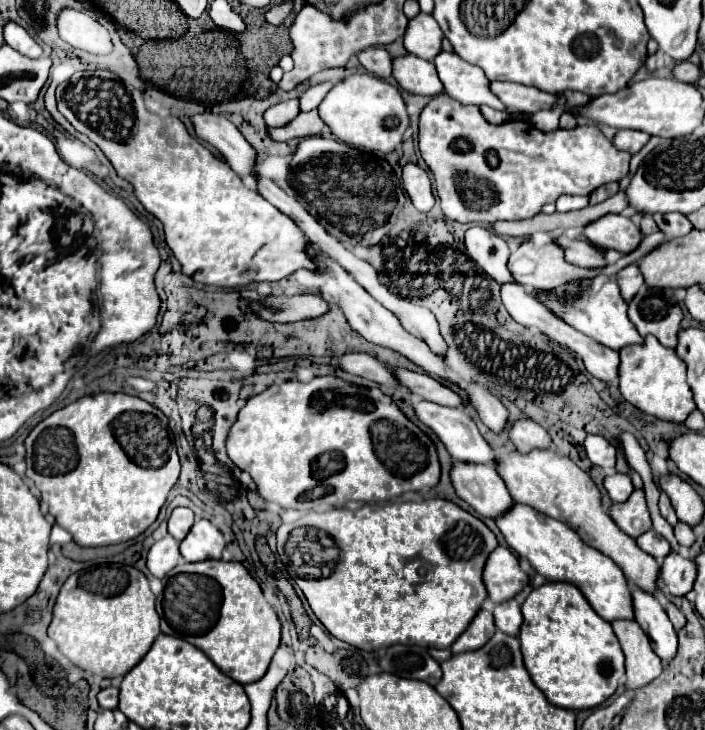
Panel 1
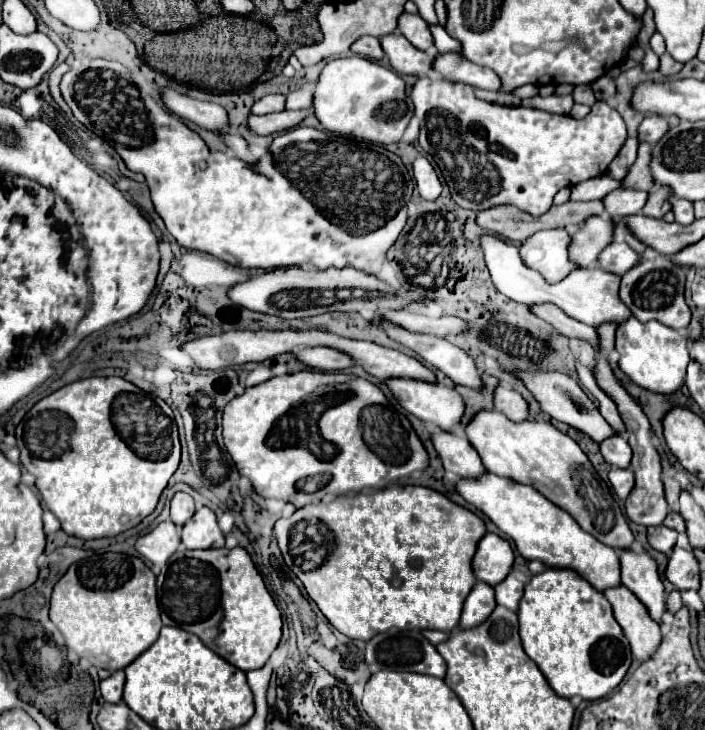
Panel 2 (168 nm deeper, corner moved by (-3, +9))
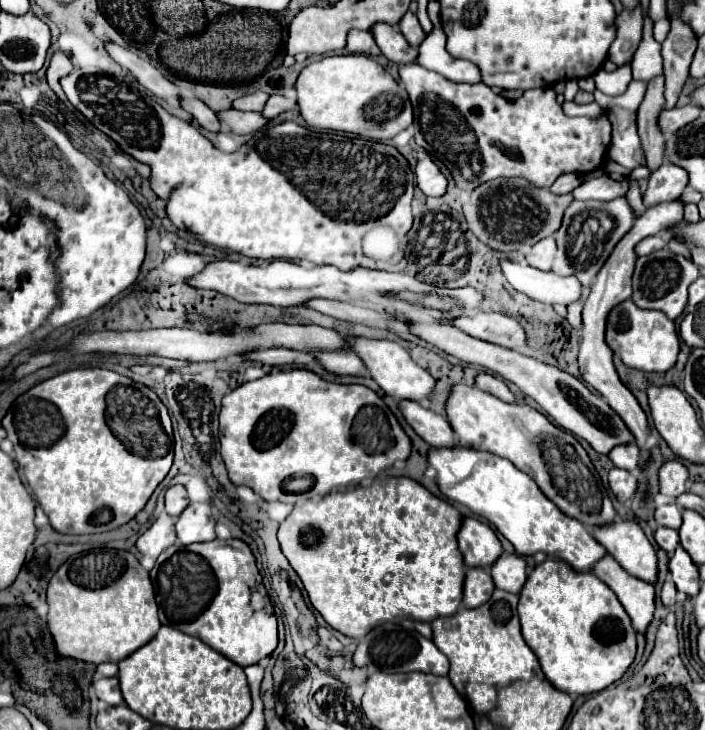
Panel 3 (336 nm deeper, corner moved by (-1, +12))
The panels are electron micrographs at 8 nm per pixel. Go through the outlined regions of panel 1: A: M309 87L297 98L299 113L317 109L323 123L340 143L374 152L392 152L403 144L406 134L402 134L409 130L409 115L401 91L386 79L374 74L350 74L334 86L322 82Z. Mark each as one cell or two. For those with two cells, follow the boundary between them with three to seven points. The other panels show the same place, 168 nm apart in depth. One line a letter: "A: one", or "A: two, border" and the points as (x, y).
A: two, border (332, 86), (319, 102), (317, 108)

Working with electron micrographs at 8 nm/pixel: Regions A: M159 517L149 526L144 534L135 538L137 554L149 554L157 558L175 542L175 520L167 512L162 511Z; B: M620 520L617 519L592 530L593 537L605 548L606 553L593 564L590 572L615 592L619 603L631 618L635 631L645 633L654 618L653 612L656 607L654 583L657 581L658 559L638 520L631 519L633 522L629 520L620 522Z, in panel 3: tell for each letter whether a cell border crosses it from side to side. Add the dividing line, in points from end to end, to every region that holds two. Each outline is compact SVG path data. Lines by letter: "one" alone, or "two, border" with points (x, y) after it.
A: one
B: two, border (606, 553), (608, 552), (632, 575), (653, 585)

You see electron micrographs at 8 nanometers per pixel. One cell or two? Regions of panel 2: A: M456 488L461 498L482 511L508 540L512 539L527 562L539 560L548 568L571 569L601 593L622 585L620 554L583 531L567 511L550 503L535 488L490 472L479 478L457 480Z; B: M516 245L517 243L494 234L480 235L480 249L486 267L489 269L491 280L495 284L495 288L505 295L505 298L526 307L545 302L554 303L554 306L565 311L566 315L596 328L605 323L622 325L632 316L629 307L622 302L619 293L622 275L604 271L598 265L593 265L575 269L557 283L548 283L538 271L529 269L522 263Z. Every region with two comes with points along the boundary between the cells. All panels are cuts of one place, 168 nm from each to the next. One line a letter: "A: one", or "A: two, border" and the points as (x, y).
A: one
B: one

